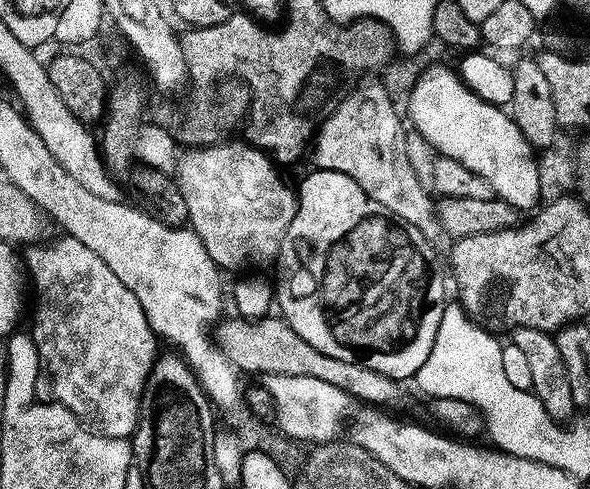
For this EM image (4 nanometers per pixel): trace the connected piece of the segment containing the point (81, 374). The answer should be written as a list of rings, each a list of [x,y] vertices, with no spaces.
[[[59,235],[56,241],[46,241],[26,246],[25,273],[29,278],[30,288],[31,285],[35,288],[35,314],[31,317],[29,332],[33,343],[37,347],[37,355],[39,356],[42,372],[46,376],[47,373],[51,376],[52,394],[50,393],[50,396],[58,404],[64,405],[75,417],[79,418],[88,429],[99,433],[102,437],[130,438],[139,422],[139,405],[143,402],[143,388],[147,382],[147,376],[151,374],[155,358],[161,352],[160,338],[157,336],[154,327],[149,323],[141,303],[137,303],[137,295],[133,295],[133,291],[129,291],[129,287],[125,287],[125,283],[121,283],[121,279],[117,279],[117,275],[113,275],[113,271],[109,271],[109,267],[105,267],[105,259],[101,259],[101,255],[89,251],[89,247],[85,247],[85,243],[81,243],[75,237]]]

